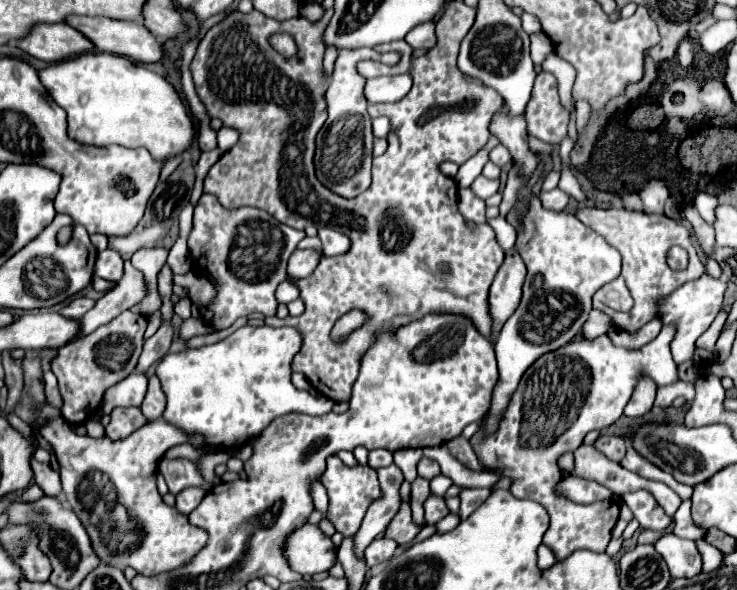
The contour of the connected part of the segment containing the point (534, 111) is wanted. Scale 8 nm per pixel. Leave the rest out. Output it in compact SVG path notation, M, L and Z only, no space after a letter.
M538 74L532 98L526 106L526 122L530 136L542 142L560 144L566 138L570 112L566 112L566 108L560 104L558 82L554 74Z

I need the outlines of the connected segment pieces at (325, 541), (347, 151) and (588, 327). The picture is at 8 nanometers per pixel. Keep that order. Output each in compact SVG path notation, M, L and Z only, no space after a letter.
M304 524L304 528L288 536L288 562L300 574L328 572L336 562L336 546L318 526Z
M358 48L354 52L338 54L334 74L326 92L328 120L324 122L316 138L316 176L326 188L344 198L354 198L372 184L372 120L366 110L366 78L362 78L356 70L358 62L362 60L380 60L380 54L374 48Z
M592 310L588 322L586 322L584 328L582 328L582 332L584 332L586 338L596 338L596 336L600 336L600 334L606 334L606 332L610 330L610 326L612 326L612 320L610 320L604 312Z

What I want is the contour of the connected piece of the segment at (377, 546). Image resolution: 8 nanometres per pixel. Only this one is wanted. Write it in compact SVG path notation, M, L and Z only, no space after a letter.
M380 538L380 540L374 540L366 552L364 552L364 558L366 558L366 564L368 568L380 564L380 562L386 562L394 556L394 550L396 550L396 542L390 540L390 538Z

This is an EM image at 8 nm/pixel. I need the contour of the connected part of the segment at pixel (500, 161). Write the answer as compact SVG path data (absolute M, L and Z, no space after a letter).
M498 144L498 146L494 146L492 150L490 150L490 162L494 162L496 166L506 166L508 162L512 162L512 156L510 156L510 152L508 152L508 148L504 148L502 144Z

